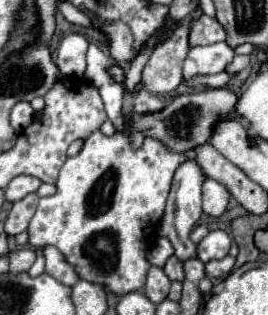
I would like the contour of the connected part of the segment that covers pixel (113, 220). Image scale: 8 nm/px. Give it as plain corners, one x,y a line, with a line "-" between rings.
92,132
84,140
82,150
74,158
68,158
64,162
56,182
58,188
56,194
40,198
36,214
28,226
30,246
32,248
34,244
56,246
64,254
66,262
74,266
76,274
82,280
90,280
92,284
102,284
108,292
116,296
140,290
144,286
146,272
150,268
146,252
152,242
152,234
156,236
158,222
164,214
174,172
186,160
194,160
194,154
174,154
152,138
146,138
140,150
132,150
128,136
122,132
116,132
114,136

